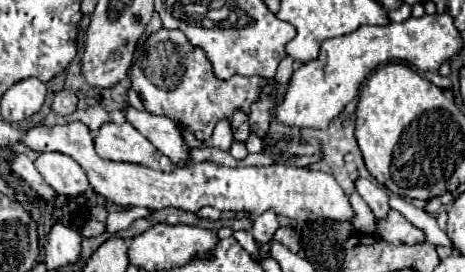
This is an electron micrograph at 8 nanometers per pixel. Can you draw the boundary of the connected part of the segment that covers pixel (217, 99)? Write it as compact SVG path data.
M161 28L149 38L145 38L137 50L131 64L131 86L139 94L147 112L167 116L175 122L179 130L189 128L197 140L207 142L219 120L231 120L237 110L251 114L251 106L259 102L263 86L279 88L279 82L261 76L233 76L229 80L219 80L213 74L213 66L207 54L193 46L181 30Z

